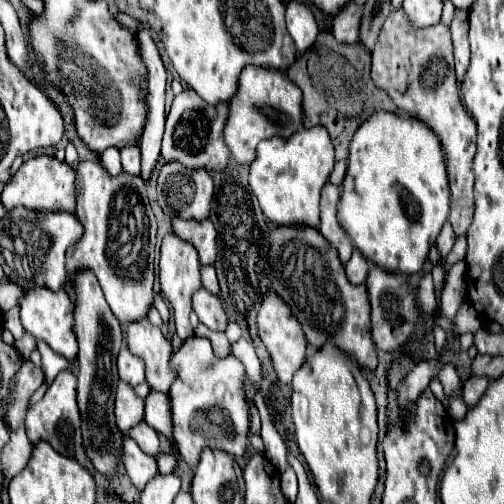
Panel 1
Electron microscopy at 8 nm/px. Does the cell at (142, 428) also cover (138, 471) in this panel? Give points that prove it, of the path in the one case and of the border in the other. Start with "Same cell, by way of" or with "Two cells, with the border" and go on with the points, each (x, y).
Two cells, with the border (127, 435), (145, 453), (148, 453), (150, 456), (156, 456)

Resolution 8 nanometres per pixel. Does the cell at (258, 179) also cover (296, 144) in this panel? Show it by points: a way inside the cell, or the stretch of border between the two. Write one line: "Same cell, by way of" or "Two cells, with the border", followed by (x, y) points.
Same cell, by way of (261, 164)

